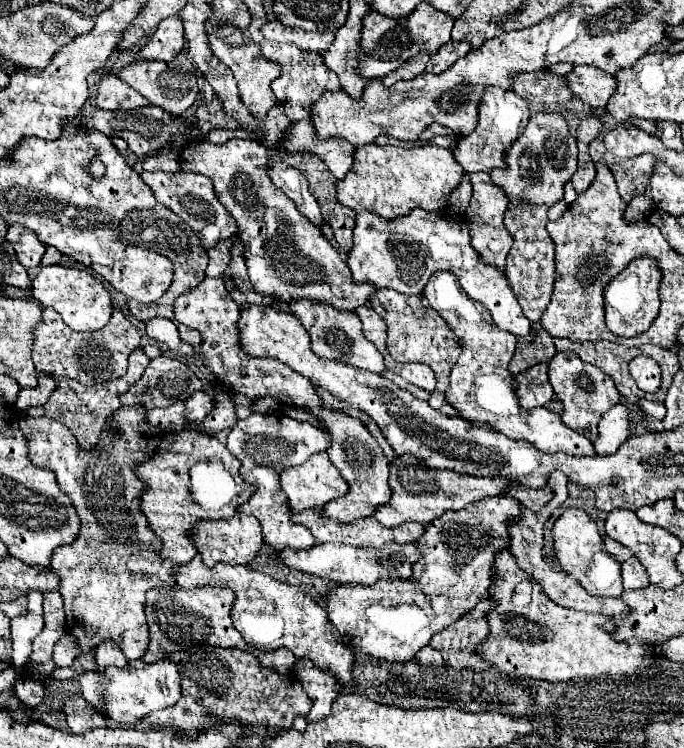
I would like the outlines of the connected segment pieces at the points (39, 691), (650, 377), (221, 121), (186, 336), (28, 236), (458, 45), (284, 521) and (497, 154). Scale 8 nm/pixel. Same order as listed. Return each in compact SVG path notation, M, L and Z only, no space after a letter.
M22 680L14 686L16 696L28 706L28 708L36 708L42 698L44 698L44 688L40 682L32 682L32 680Z
M636 356L632 360L630 374L636 380L636 384L638 384L640 390L644 390L648 394L658 392L658 388L660 388L660 366L652 358L648 358L648 356Z
M216 98L212 100L212 104L200 104L196 116L198 116L198 130L200 130L200 134L206 134L206 132L210 132L214 128L234 130L238 126L238 122L234 118L224 114L222 104L218 104Z
M177 321L173 322L176 324L180 338L182 338L184 342L188 342L188 344L192 344L192 346L198 346L198 344L202 342L202 338L200 338L200 334L198 334L196 330L192 330L192 328L189 328L184 324L180 324Z
M12 224L8 228L6 240L12 244L12 248L16 250L18 262L24 268L34 268L40 264L42 256L44 256L44 244L36 238L36 234L32 230L28 230L22 224Z
M450 40L450 42L446 42L432 58L430 58L430 62L426 64L426 72L432 72L432 74L440 74L440 72L444 72L448 66L452 66L458 58L462 58L464 54L468 54L470 52L470 44L468 42L454 42L454 40Z
M252 414L244 420L238 420L236 426L228 434L226 446L242 462L242 468L240 468L242 480L256 488L252 498L246 504L238 506L238 512L252 514L258 518L258 522L262 526L264 542L268 542L276 552L280 552L282 548L306 550L316 544L310 530L292 522L290 504L288 504L286 494L280 490L278 474L280 474L280 470L284 470L288 466L298 466L298 464L306 462L308 456L312 456L316 452L324 452L328 444L330 444L330 438L326 438L324 430L312 426L310 422L298 422L288 416Z
M486 86L482 94L482 102L478 106L478 126L466 138L460 138L456 148L456 160L466 172L490 172L492 168L504 168L504 152L506 148L522 134L526 122L530 118L528 104L524 98L518 98L514 90L492 88Z

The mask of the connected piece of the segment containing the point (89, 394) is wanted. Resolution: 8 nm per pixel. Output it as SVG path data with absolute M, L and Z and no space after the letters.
M136 348L128 358L128 372L120 380L86 386L86 384L80 384L78 380L72 380L72 378L60 378L58 384L56 384L56 390L52 392L48 402L44 406L30 408L26 412L28 412L28 416L46 416L46 418L54 418L54 420L62 422L76 436L76 440L80 444L80 450L90 452L90 450L94 450L98 446L102 428L108 422L108 418L112 416L112 412L122 406L120 400L118 400L118 394L124 392L128 386L132 386L142 376L148 362L150 362L150 358L144 354L144 350Z

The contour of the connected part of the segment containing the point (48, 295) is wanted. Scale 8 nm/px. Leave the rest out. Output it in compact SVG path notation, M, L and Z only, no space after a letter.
M46 266L38 272L38 276L32 280L32 298L34 302L42 306L52 306L62 320L78 332L92 332L106 326L112 314L112 298L110 292L104 288L102 280L92 276L88 270L72 268L72 266Z

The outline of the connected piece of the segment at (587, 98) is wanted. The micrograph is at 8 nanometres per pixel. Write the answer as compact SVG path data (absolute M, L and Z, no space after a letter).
M574 66L566 76L572 94L590 108L606 108L610 96L616 92L616 78L594 66Z

